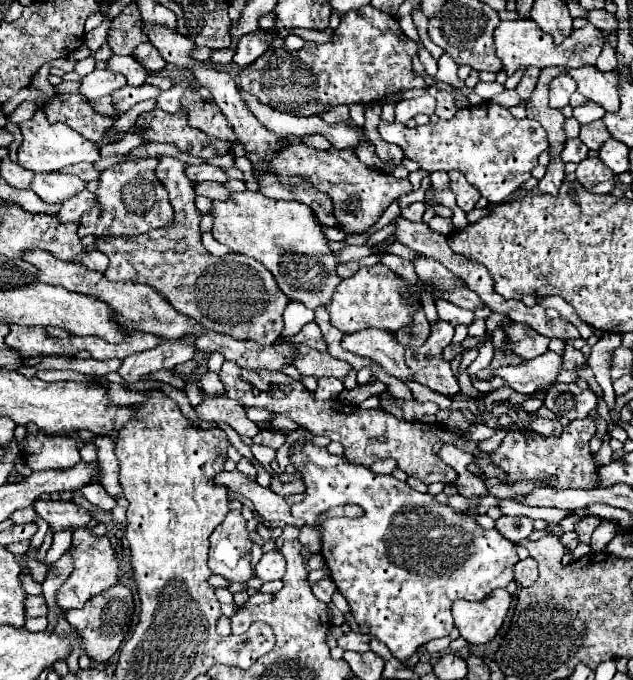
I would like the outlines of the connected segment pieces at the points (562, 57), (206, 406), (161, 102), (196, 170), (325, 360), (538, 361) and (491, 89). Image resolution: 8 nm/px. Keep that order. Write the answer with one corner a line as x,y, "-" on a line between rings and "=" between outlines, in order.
516,20
516,22
500,22
496,32
496,52
498,58
504,62
504,70
508,76
512,76
520,66
536,66
536,68
550,68
550,66
564,66
564,68
578,68
578,66
594,66
596,58
602,52
604,36
598,28
592,24
586,24
580,30
574,30
560,46
552,42
550,36
546,36
534,20
=
206,396
204,402
196,408
198,416
208,422
226,422
230,424
240,436
254,438
260,428
248,420
240,402
234,402
226,396
=
178,82
178,84
174,84
170,90
162,92
162,94
156,98
156,108
164,110
164,112
180,112
180,98
182,98
182,94
186,92
186,88
194,88
194,86
188,84
188,82
=
202,164
202,166
186,166
186,176
190,178
190,182
226,182
228,176
210,164
=
298,344
298,358
294,358
294,366
302,376
334,376
338,380
344,380
344,376
350,370
350,364
344,360
332,358
328,352
318,352
308,346
=
546,352
522,366
502,366
496,374
510,382
518,394
532,394
538,386
550,386
562,372
562,356
=
480,81
473,89
469,89
469,92
478,94
484,101
491,100
495,95
501,93
504,90
504,86
497,81
494,82
482,82

